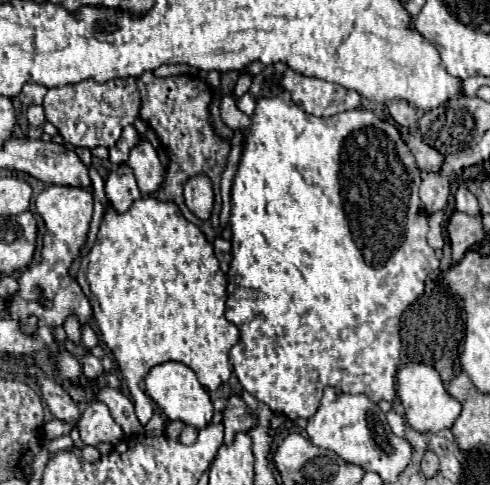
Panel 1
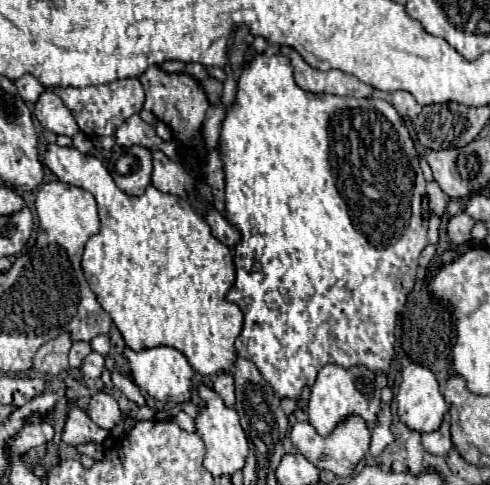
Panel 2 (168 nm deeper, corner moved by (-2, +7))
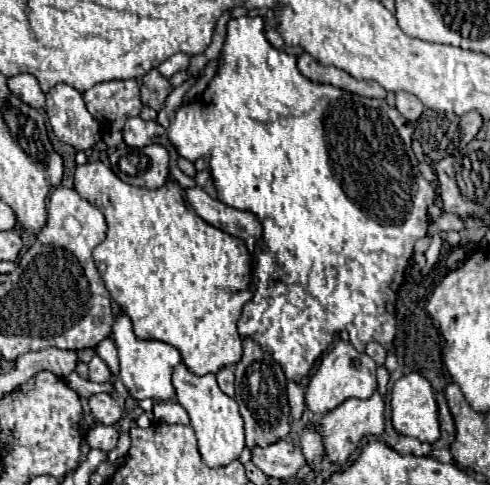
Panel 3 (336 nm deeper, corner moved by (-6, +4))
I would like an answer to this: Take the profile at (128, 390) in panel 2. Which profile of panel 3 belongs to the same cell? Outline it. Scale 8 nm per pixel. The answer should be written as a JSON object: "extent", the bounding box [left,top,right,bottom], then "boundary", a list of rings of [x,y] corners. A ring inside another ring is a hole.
{"extent":[154,400,190,424],"boundary":[[[176,400],[156,402],[154,404],[154,418],[158,422],[166,422],[166,424],[188,424],[190,422],[186,410]]]}

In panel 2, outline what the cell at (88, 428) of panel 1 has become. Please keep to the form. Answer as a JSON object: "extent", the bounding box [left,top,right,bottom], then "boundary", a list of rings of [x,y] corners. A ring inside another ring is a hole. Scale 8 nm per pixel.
{"extent":[86,391,122,431],"boundary":[[[98,391],[96,395],[92,395],[86,411],[88,411],[88,417],[106,431],[110,431],[122,417],[118,401],[104,391]]]}

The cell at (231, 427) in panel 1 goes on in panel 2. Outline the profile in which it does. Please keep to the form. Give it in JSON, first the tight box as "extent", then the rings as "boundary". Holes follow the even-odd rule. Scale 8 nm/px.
{"extent":[214,373,236,407],"boundary":[[[222,373],[214,379],[214,391],[222,397],[226,407],[234,407],[236,395],[234,395],[234,379],[230,373]]]}

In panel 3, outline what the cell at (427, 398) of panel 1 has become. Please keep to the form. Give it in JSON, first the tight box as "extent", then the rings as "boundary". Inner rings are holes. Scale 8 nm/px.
{"extent":[390,372,440,442],"boundary":[[[412,372],[402,376],[390,394],[390,406],[392,406],[392,424],[396,428],[398,434],[402,436],[410,436],[410,438],[418,438],[420,442],[436,442],[440,436],[440,428],[438,428],[438,406],[434,400],[434,392],[430,382]]]}

